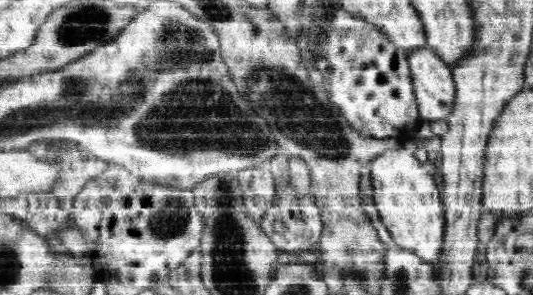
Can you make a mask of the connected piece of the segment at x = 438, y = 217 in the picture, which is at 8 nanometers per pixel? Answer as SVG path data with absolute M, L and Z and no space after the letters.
M405 145L375 156L370 162L370 180L374 202L384 226L396 244L414 251L426 262L437 262L445 243L445 212L443 195L440 194L434 175L414 156L414 150Z

